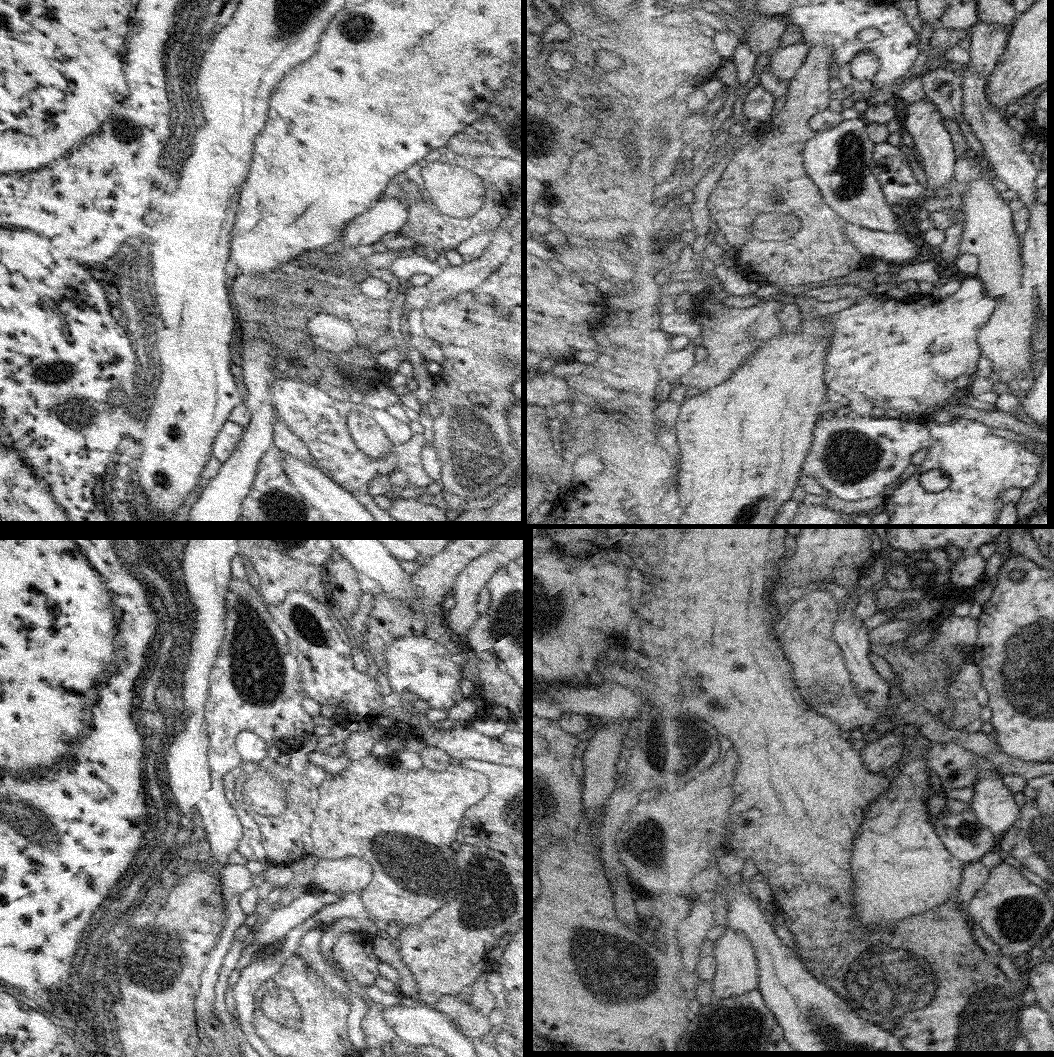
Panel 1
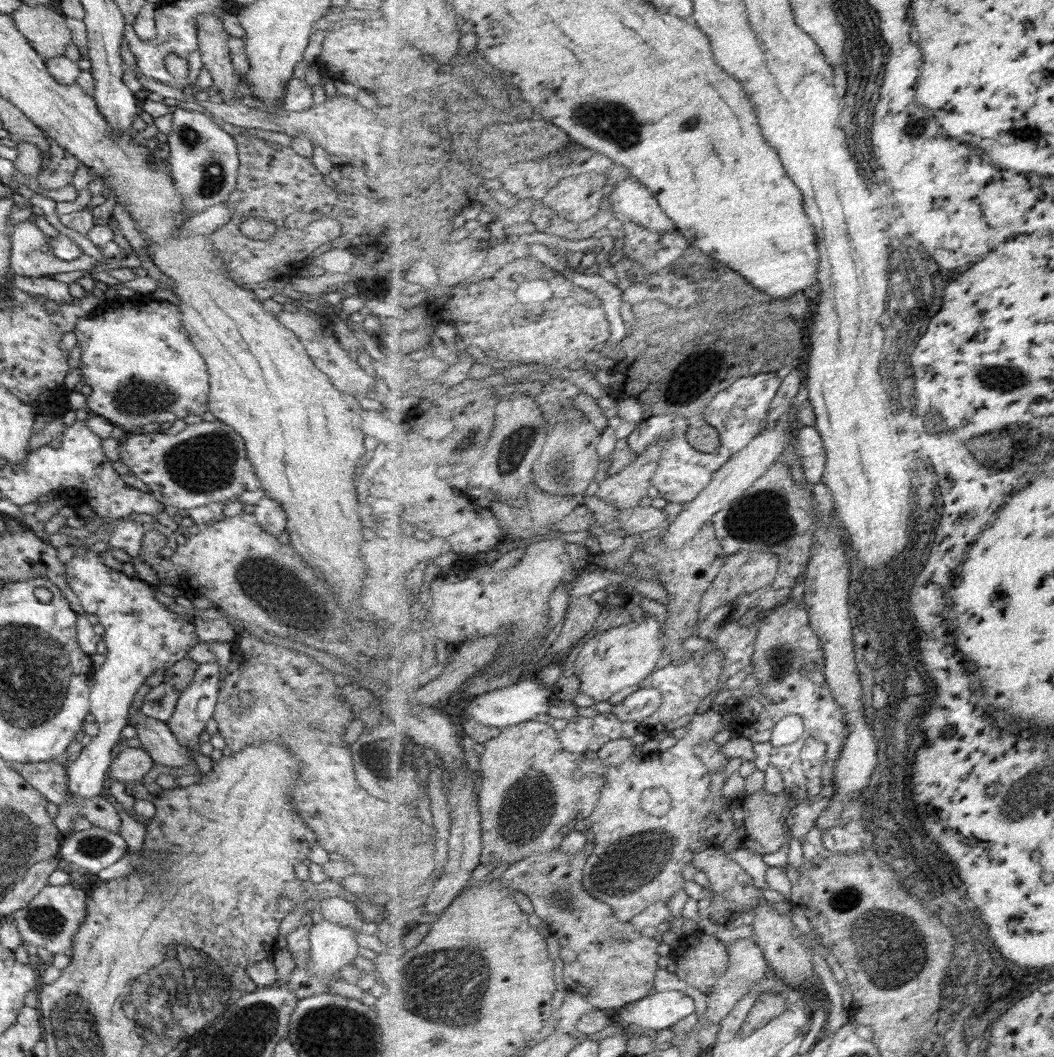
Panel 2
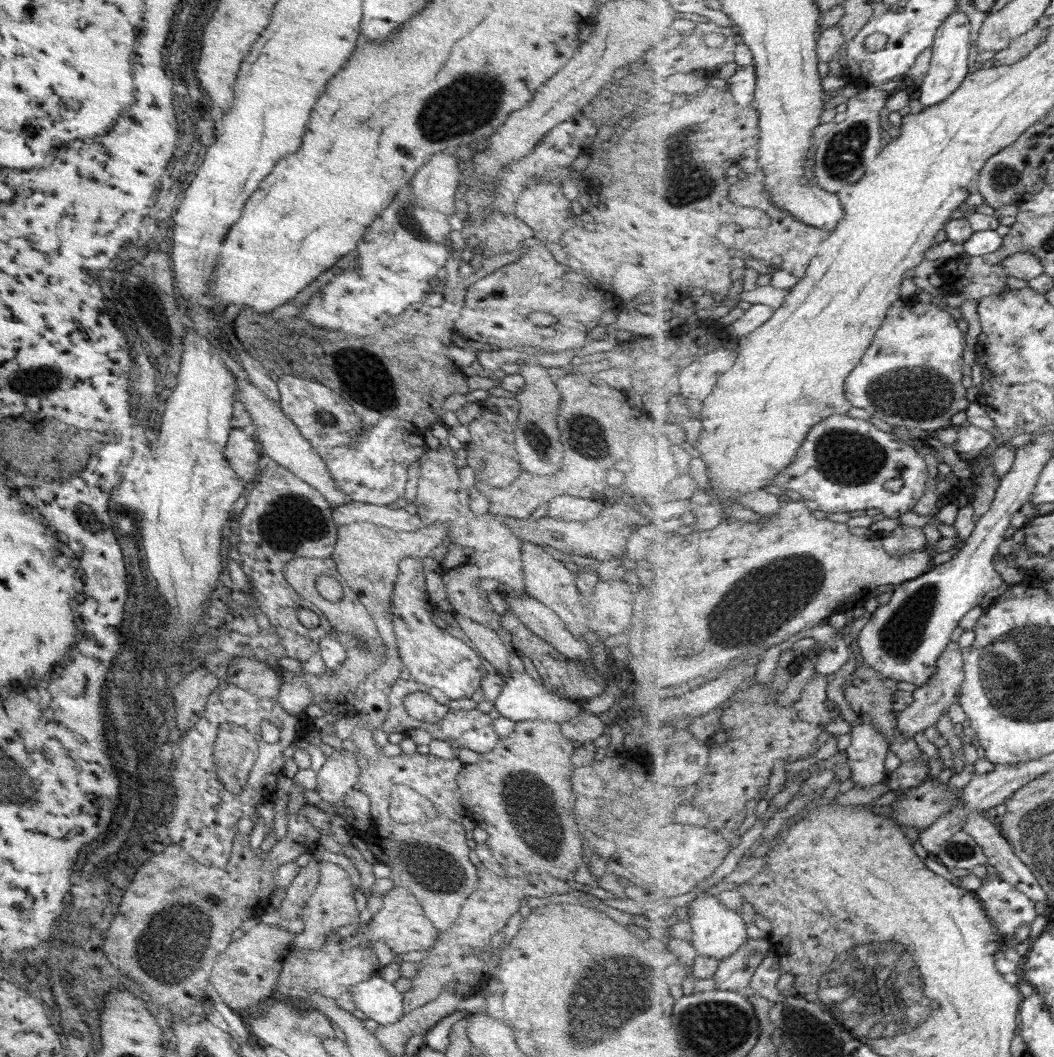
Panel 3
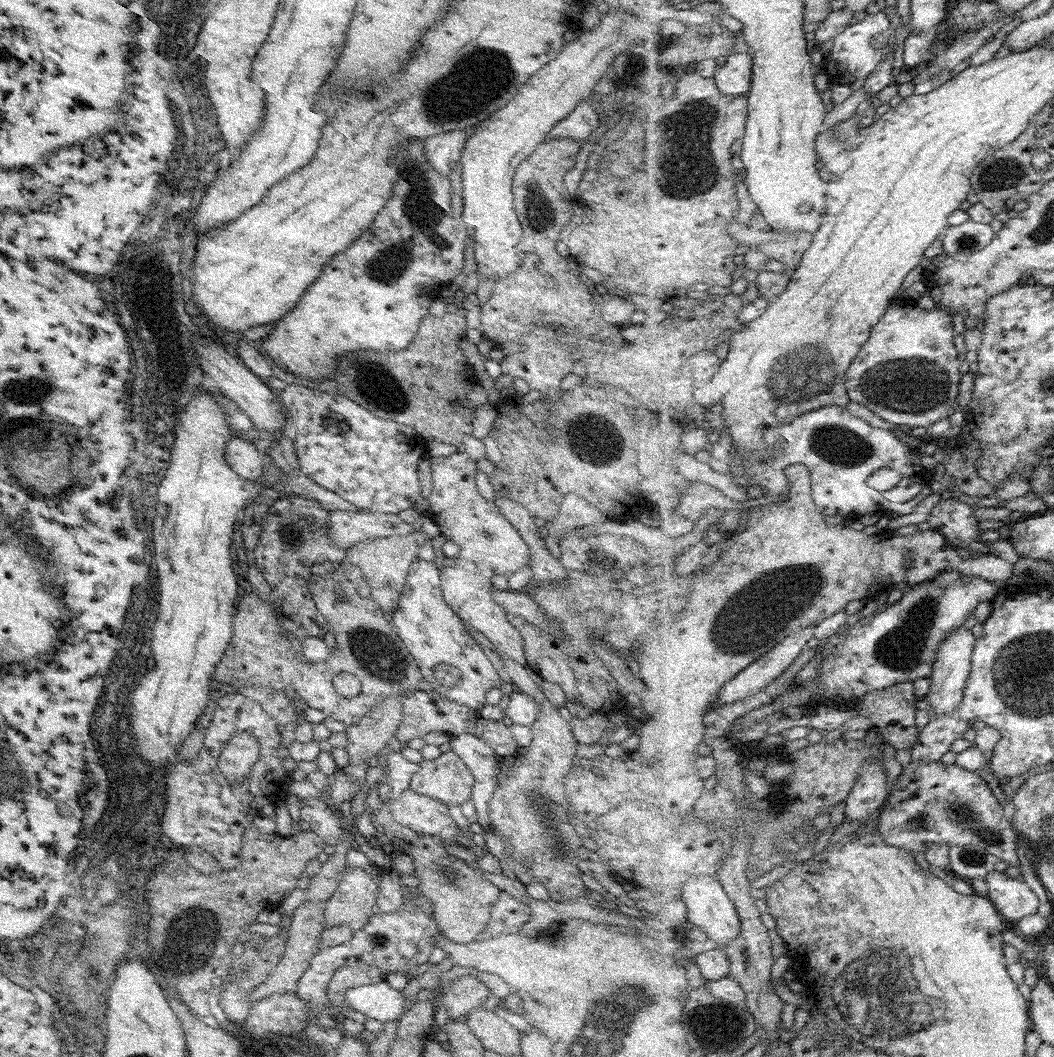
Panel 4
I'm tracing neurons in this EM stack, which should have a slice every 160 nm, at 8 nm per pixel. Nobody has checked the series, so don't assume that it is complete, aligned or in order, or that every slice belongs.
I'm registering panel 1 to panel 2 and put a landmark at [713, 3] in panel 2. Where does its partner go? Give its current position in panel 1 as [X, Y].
[327, 0]

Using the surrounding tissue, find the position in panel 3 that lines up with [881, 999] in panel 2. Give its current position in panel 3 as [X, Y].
[172, 999]

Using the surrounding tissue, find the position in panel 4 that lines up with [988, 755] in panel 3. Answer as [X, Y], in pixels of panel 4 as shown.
[995, 759]

